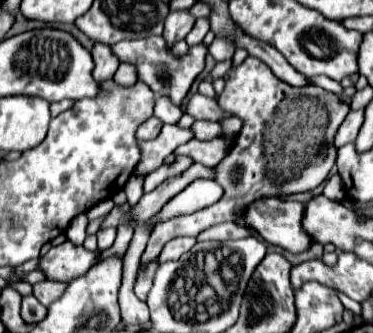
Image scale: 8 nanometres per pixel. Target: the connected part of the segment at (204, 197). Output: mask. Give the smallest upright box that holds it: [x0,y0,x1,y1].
[146,178,222,224]

